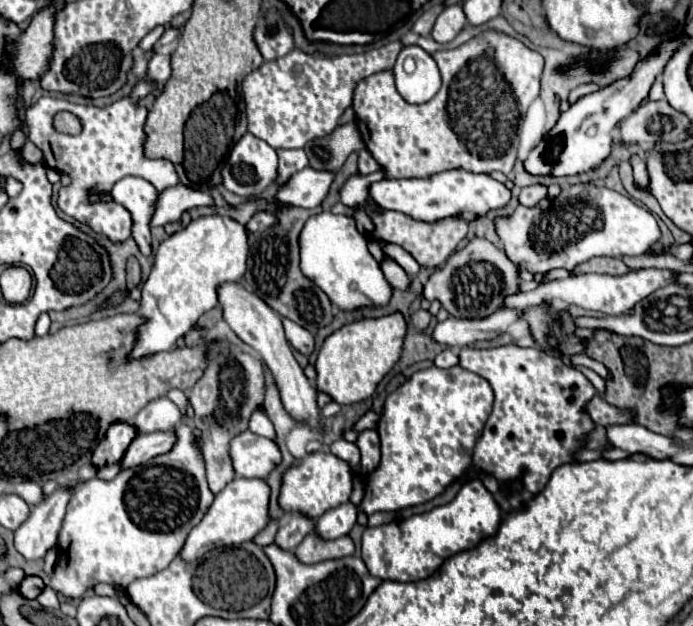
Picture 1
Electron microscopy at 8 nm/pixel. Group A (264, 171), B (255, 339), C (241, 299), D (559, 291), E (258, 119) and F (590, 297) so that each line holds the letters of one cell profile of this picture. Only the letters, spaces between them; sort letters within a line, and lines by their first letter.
A
B C
D F
E

